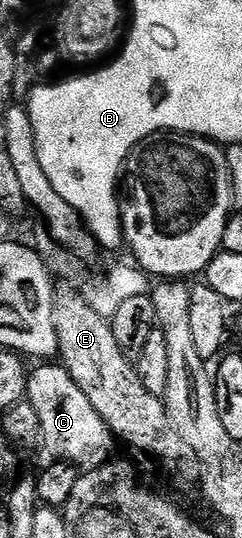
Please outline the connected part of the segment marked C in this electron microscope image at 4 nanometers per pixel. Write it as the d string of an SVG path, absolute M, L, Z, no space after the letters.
M43 362L40 368L32 367L29 380L33 385L33 403L37 418L41 422L38 443L55 462L80 462L90 456L99 456L113 441L113 433L108 424L93 410L93 402L81 394L81 386L59 362Z

